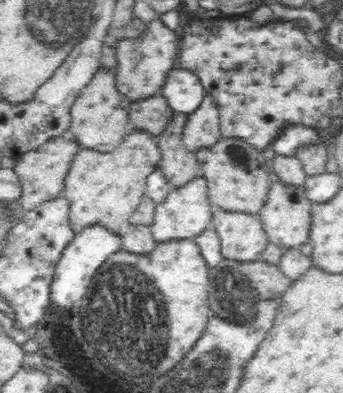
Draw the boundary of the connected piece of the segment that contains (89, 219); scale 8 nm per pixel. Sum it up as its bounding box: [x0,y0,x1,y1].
[62,127,162,233]

